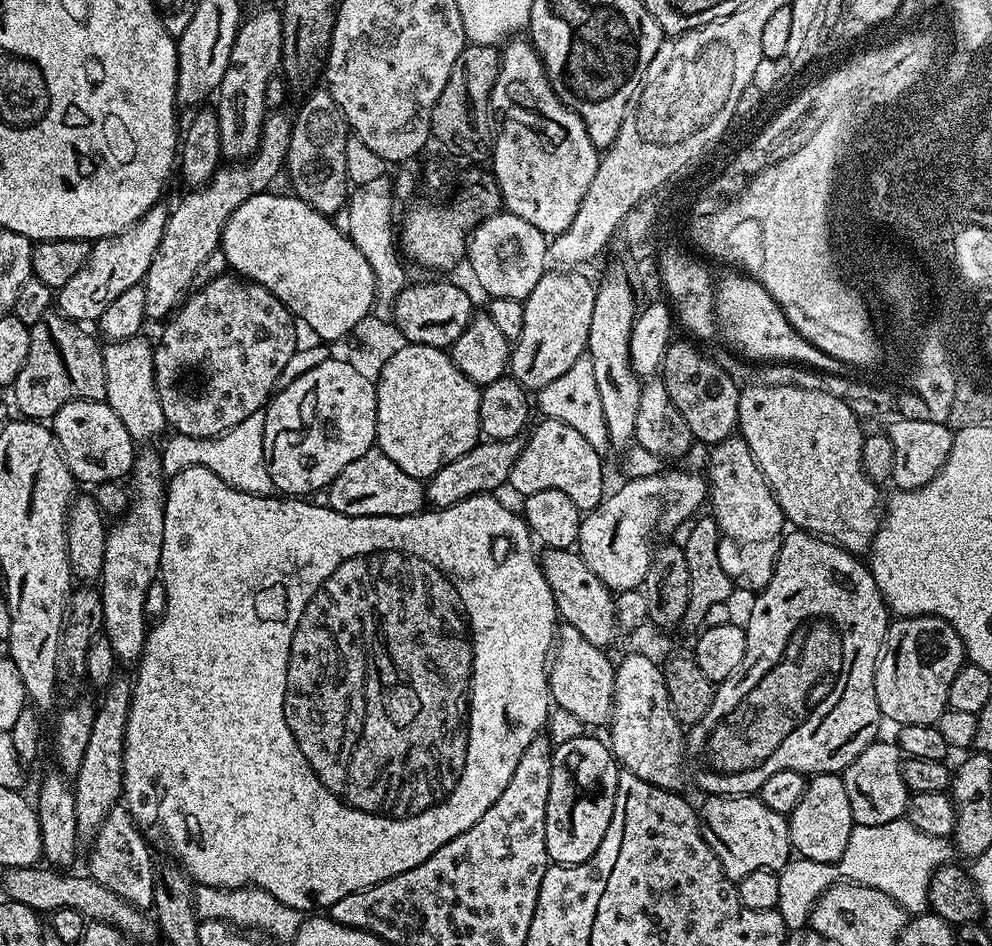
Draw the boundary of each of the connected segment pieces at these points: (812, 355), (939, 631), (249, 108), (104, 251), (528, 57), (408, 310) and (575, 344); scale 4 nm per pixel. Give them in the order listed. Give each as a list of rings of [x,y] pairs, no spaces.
[[[728,270],[715,281],[718,332],[736,352],[748,360],[789,360],[792,366],[807,366],[821,374],[836,374],[842,365],[835,356],[823,352],[792,327],[780,304],[746,272]]]
[[[902,616],[888,625],[888,635],[880,660],[876,664],[874,690],[878,698],[881,717],[893,720],[896,726],[906,724],[935,725],[948,707],[950,685],[954,674],[964,667],[966,653],[964,643],[946,622],[937,616]]]
[[[264,8],[241,23],[230,50],[230,62],[218,89],[220,105],[214,111],[220,123],[220,155],[240,162],[256,155],[266,115],[266,82],[277,75],[284,58],[284,18],[279,11]]]
[[[161,202],[154,205],[143,218],[136,221],[117,236],[107,236],[92,244],[90,254],[86,258],[86,266],[66,282],[66,286],[58,289],[59,315],[67,316],[69,320],[85,322],[84,320],[99,321],[100,315],[130,286],[141,283],[150,270],[150,262],[154,262],[154,254],[162,242],[162,234],[166,234],[169,205]]]
[[[512,38],[503,45],[500,73],[494,82],[490,120],[493,125],[496,123],[496,137],[490,140],[490,172],[500,188],[503,207],[551,238],[562,234],[570,222],[574,222],[574,214],[578,214],[578,206],[582,206],[582,198],[586,198],[586,190],[590,190],[590,182],[594,182],[601,153],[594,142],[590,142],[590,134],[586,134],[582,118],[578,118],[578,114],[574,114],[574,110],[570,110],[554,94],[535,48],[527,39],[520,39],[524,38]]]
[[[436,278],[433,284],[409,283],[407,288],[398,294],[398,302],[394,306],[392,323],[405,337],[407,343],[425,344],[435,348],[451,349],[463,332],[468,329],[468,323],[472,321],[474,309],[472,300],[464,288],[444,280],[448,278]]]
[[[546,271],[524,301],[522,334],[518,334],[510,348],[510,375],[523,388],[539,390],[550,386],[554,378],[566,374],[566,370],[588,351],[597,285],[591,284],[580,272],[583,271]]]

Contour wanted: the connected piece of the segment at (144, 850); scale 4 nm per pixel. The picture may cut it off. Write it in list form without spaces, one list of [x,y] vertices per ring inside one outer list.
[[[116,804],[110,810],[106,822],[102,822],[91,845],[87,871],[102,886],[114,890],[114,894],[126,898],[126,902],[130,902],[135,908],[148,910],[154,902],[158,872],[154,864],[152,868],[152,852],[143,835],[145,833],[138,827],[135,818],[128,813],[127,804]]]

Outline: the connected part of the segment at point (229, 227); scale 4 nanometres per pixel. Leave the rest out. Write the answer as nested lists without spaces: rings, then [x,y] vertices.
[[[269,190],[246,198],[246,202],[230,214],[220,235],[219,249],[224,252],[227,267],[235,275],[270,290],[297,321],[308,323],[317,341],[340,340],[344,335],[352,334],[361,320],[370,315],[374,302],[374,272],[347,231],[341,230],[299,196],[287,195],[279,196],[276,190]]]

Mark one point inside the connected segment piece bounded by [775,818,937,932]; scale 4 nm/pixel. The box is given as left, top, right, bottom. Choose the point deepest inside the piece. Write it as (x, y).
(880, 857)

